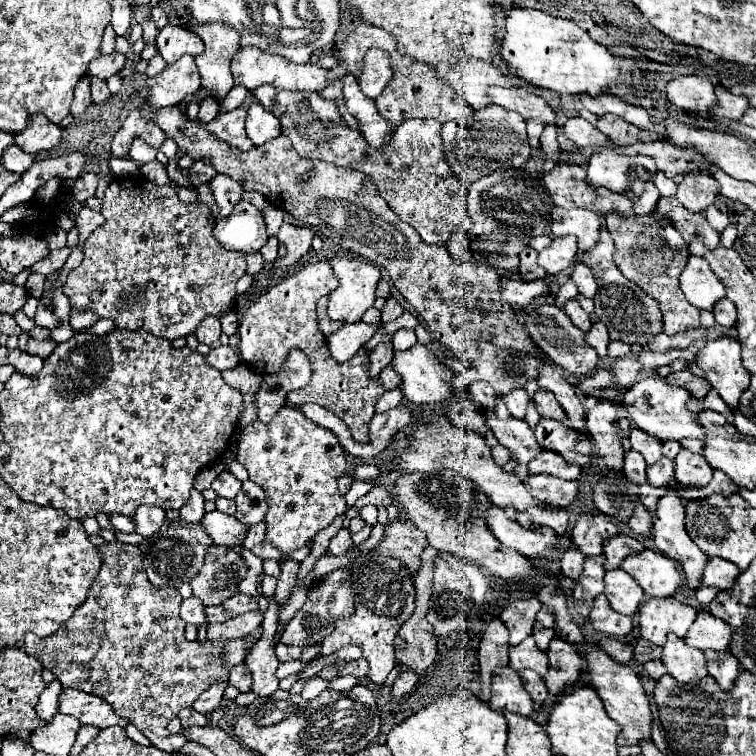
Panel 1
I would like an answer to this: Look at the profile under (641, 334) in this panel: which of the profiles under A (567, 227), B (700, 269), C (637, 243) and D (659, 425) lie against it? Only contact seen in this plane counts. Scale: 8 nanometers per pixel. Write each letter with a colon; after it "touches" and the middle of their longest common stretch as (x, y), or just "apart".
A: touches (597, 243)
B: apart
C: touches (633, 281)
D: apart

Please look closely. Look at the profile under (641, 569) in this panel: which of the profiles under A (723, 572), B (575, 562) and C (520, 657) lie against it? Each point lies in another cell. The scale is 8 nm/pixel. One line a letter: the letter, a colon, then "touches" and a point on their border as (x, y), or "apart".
A: apart
B: apart
C: apart

